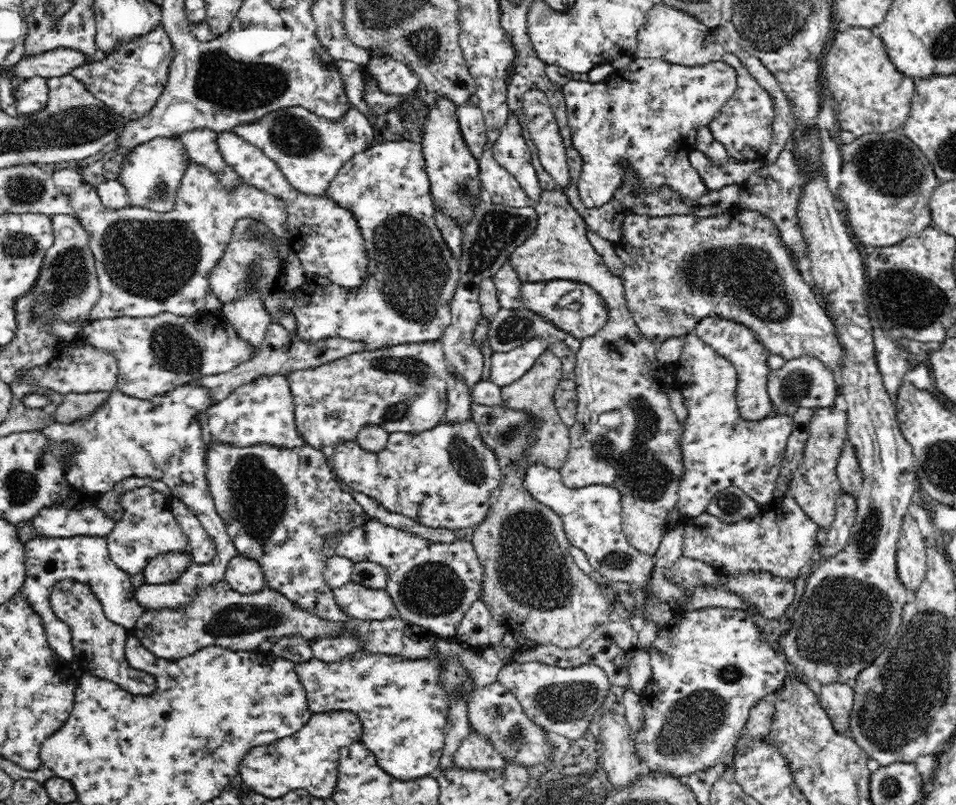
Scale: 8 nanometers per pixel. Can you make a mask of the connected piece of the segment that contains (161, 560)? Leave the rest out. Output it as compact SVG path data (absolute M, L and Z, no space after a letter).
M188 552L158 554L144 567L144 583L164 584L175 581L192 564L194 562Z

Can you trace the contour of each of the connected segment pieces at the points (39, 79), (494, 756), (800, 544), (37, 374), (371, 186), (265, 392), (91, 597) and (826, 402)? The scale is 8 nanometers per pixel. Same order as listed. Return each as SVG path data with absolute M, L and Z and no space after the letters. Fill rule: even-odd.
M32 76L17 81L13 98L18 113L38 112L49 99L48 80L44 76Z
M471 731L454 754L455 765L478 769L497 769L505 763L493 740L485 733Z
M792 495L760 505L751 517L726 524L712 515L701 514L682 520L683 549L686 558L702 560L719 573L730 575L743 571L766 570L777 576L790 577L792 581L800 574L799 570L810 563L812 554L818 548L818 526L798 506Z
M79 335L72 340L59 340L51 352L52 356L46 364L26 369L28 377L34 384L44 386L60 395L108 393L116 390L120 361L113 351L98 349L97 346L90 345Z
M400 138L372 144L342 165L330 181L327 193L358 220L369 258L368 276L358 288L349 290L324 277L308 274L308 278L292 290L298 338L311 344L328 338L346 338L362 342L364 351L440 341L451 321L451 300L460 280L460 262L446 245L435 222L436 210L421 143Z
M263 376L255 381L233 390L224 400L213 403L198 414L199 426L202 427L202 441L205 446L210 443L226 443L232 447L246 448L259 444L271 444L280 448L296 448L305 444L304 436L297 431L296 405L293 401L292 389L285 376Z
M64 577L58 581L50 595L50 606L56 616L65 622L71 630L74 661L81 672L100 679L113 681L132 694L152 694L156 688L155 679L144 671L132 668L125 657L125 644L130 630L116 624L106 615L96 593L84 581Z
M808 353L785 361L778 370L771 370L768 375L767 388L770 401L776 415L793 415L799 408L816 409L834 406L837 394L836 377L817 355Z

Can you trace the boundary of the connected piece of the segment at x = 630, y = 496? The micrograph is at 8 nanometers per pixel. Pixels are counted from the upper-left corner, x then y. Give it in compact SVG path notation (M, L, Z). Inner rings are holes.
M528 90L523 98L523 107L527 120L527 129L529 130L531 139L536 145L537 154L535 158L538 158L542 163L542 167L546 172L552 176L552 179L555 180L556 189L546 189L542 192L542 198L538 202L533 204L533 208L537 210L538 214L538 228L534 231L534 234L530 236L529 240L522 244L520 247L516 248L512 255L510 255L509 264L511 268L518 274L519 279L523 283L533 283L538 281L549 281L549 280L573 280L578 281L579 283L584 283L590 285L603 299L606 301L607 306L607 322L598 330L593 336L582 339L582 346L576 355L575 362L575 381L577 384L577 397L578 397L578 406L577 406L577 415L576 422L569 427L571 446L567 456L567 459L564 461L562 468L559 468L559 472L562 474L562 482L565 482L570 488L582 488L590 485L608 485L614 488L617 488L621 492L621 505L622 505L622 518L623 522L623 531L626 535L626 538L629 540L629 543L633 545L634 548L640 550L640 552L649 553L650 555L655 555L658 547L661 543L661 538L663 537L664 530L663 524L667 520L666 514L668 509L677 508L678 504L678 483L683 478L683 464L682 464L682 451L679 446L679 436L681 434L681 425L675 412L671 409L671 404L667 395L667 386L668 382L665 376L669 373L670 368L658 360L657 358L657 349L658 346L650 343L639 330L639 326L635 323L629 308L627 307L627 300L625 297L625 290L623 287L623 279L621 277L615 276L613 273L610 273L610 270L606 267L602 257L596 252L596 249L590 245L589 240L589 226L586 225L586 220L581 214L578 213L578 210L574 209L574 206L570 205L569 196L566 194L566 188L569 186L570 175L573 173L570 170L567 164L566 148L563 143L563 138L560 136L560 131L558 128L558 123L555 119L555 114L552 112L552 107L550 106L548 97L540 90ZM610 410L618 410L621 413L621 423L618 425L617 429L604 429L602 426L598 425L598 415L602 412L608 412Z

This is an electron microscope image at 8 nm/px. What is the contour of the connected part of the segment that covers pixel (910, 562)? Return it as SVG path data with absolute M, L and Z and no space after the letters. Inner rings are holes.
M904 516L897 546L897 572L903 586L910 592L918 590L928 568L922 533L910 516Z

